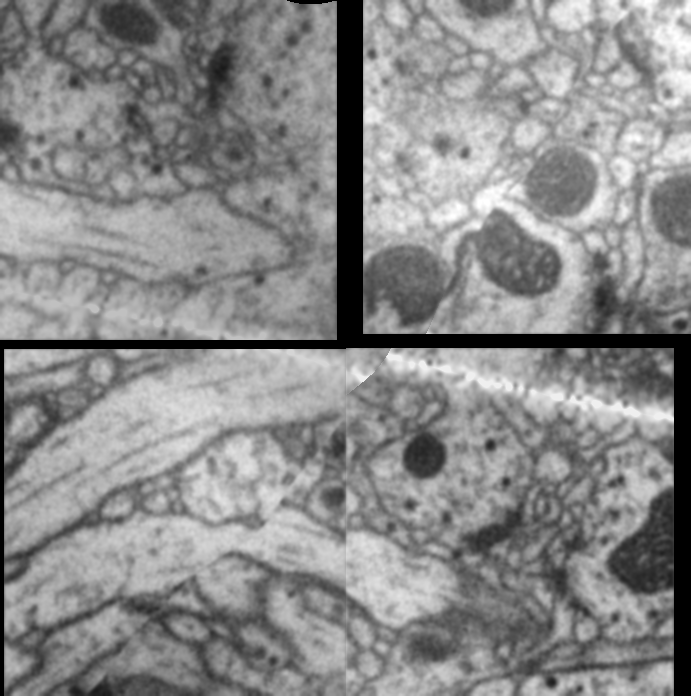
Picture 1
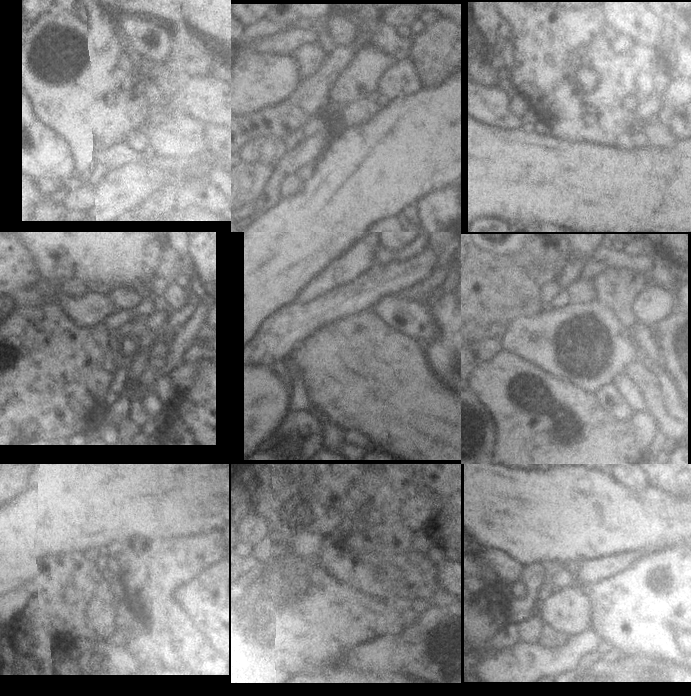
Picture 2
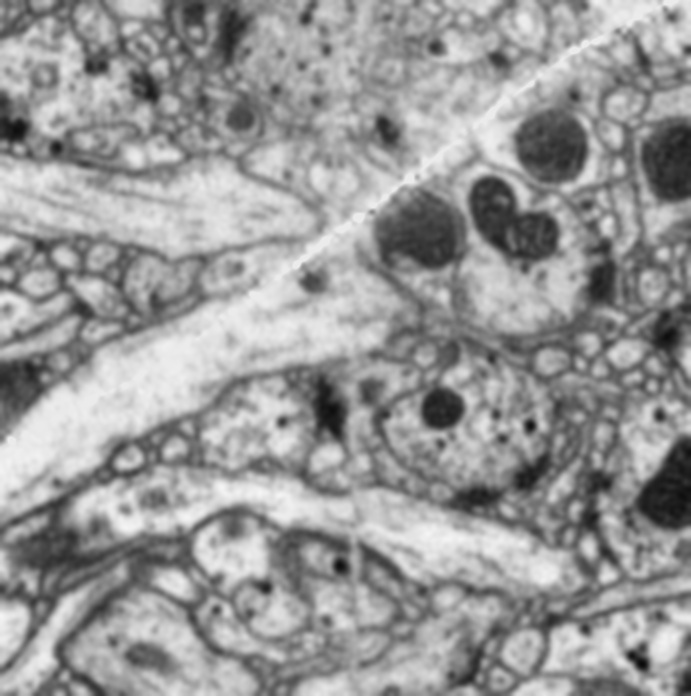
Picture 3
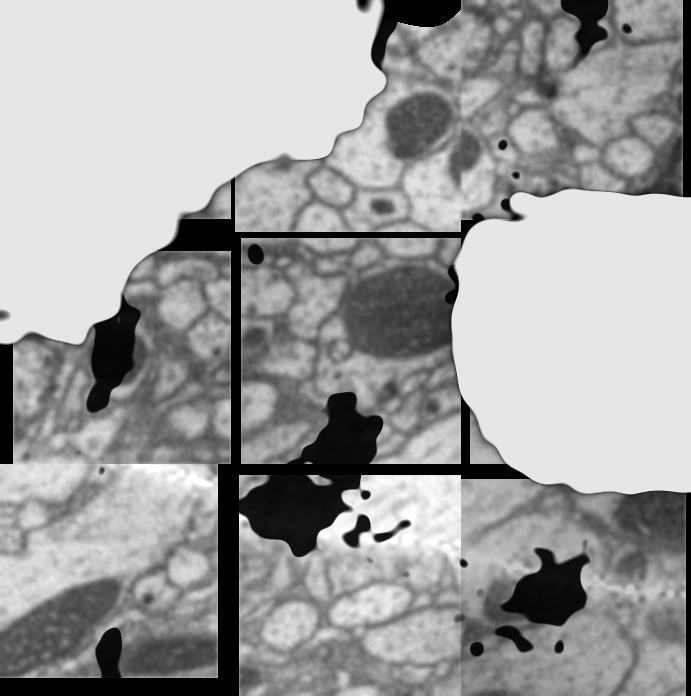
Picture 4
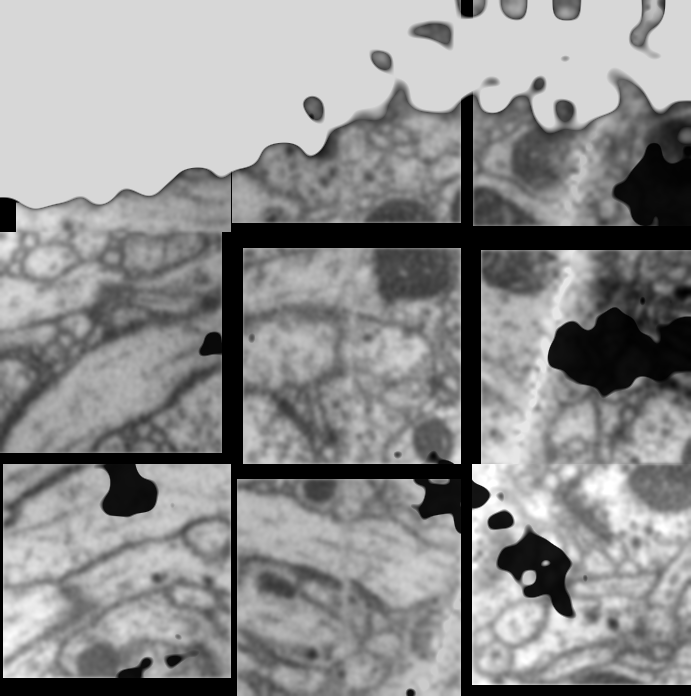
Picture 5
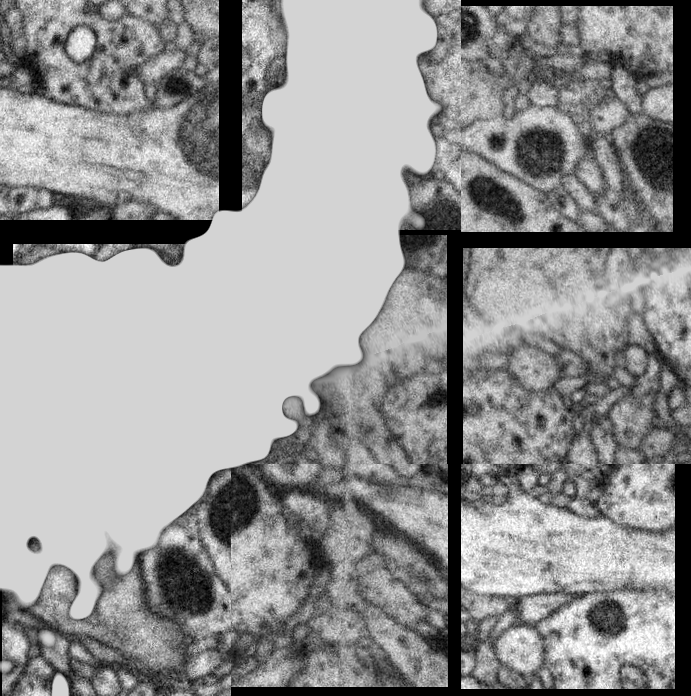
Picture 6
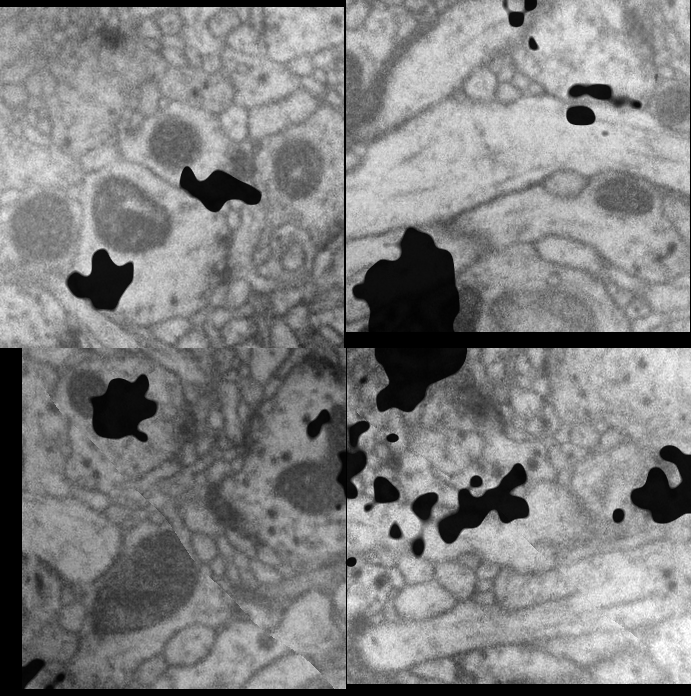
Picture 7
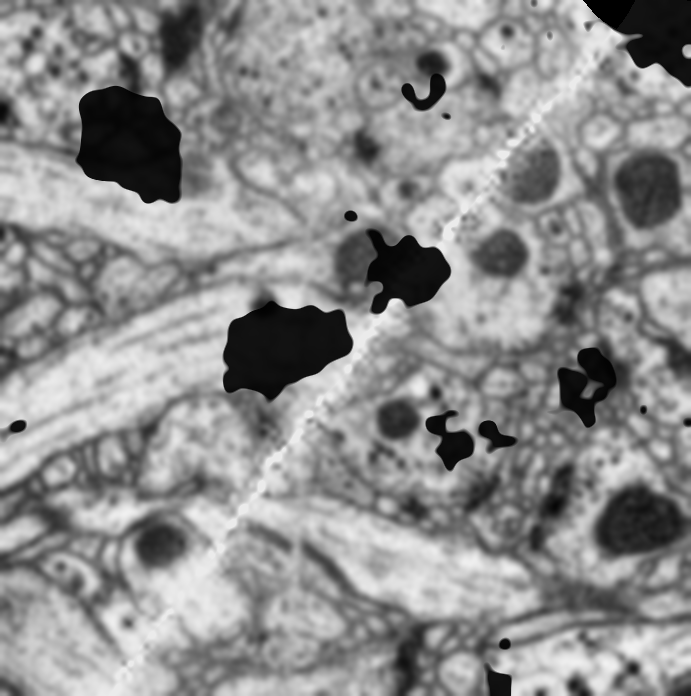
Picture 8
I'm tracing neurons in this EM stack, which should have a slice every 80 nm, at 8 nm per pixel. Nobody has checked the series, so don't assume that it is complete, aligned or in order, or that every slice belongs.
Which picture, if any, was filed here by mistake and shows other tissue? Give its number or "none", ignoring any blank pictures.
4

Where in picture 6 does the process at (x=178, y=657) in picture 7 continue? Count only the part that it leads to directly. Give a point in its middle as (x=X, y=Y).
(x=521, y=648)

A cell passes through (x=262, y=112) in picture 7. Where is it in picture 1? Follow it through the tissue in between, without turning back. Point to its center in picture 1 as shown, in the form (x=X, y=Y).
(x=683, y=149)

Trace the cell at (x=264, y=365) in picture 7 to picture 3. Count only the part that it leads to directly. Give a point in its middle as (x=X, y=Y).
(x=625, y=353)

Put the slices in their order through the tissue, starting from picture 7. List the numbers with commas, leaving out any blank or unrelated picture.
7, 5, 1, 3, 8, 2, 6

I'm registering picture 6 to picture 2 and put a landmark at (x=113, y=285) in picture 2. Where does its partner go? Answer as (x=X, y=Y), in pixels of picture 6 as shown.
(x=570, y=343)

